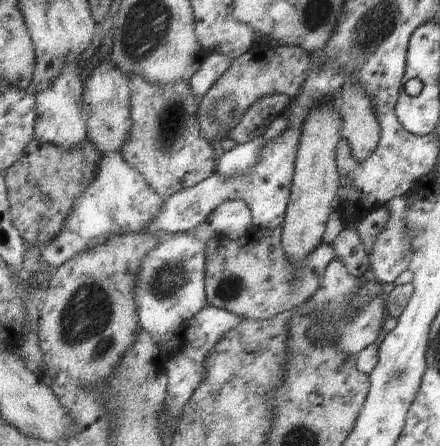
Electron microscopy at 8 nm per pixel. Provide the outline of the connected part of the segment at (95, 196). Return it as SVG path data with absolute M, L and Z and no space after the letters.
M119 152L102 156L95 178L85 194L75 202L75 207L57 238L49 246L35 246L39 250L39 258L47 262L52 271L61 268L75 256L105 244L113 236L145 233L145 228L151 226L151 222L165 208L165 199L151 189L146 177L129 165Z

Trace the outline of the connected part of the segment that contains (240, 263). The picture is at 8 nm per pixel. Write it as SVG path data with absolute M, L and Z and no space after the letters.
M281 225L273 229L252 228L241 238L229 241L225 236L211 239L206 250L206 305L239 318L266 320L303 304L319 288L325 266L334 260L333 248L320 243L299 264L291 264L283 254L280 239Z

